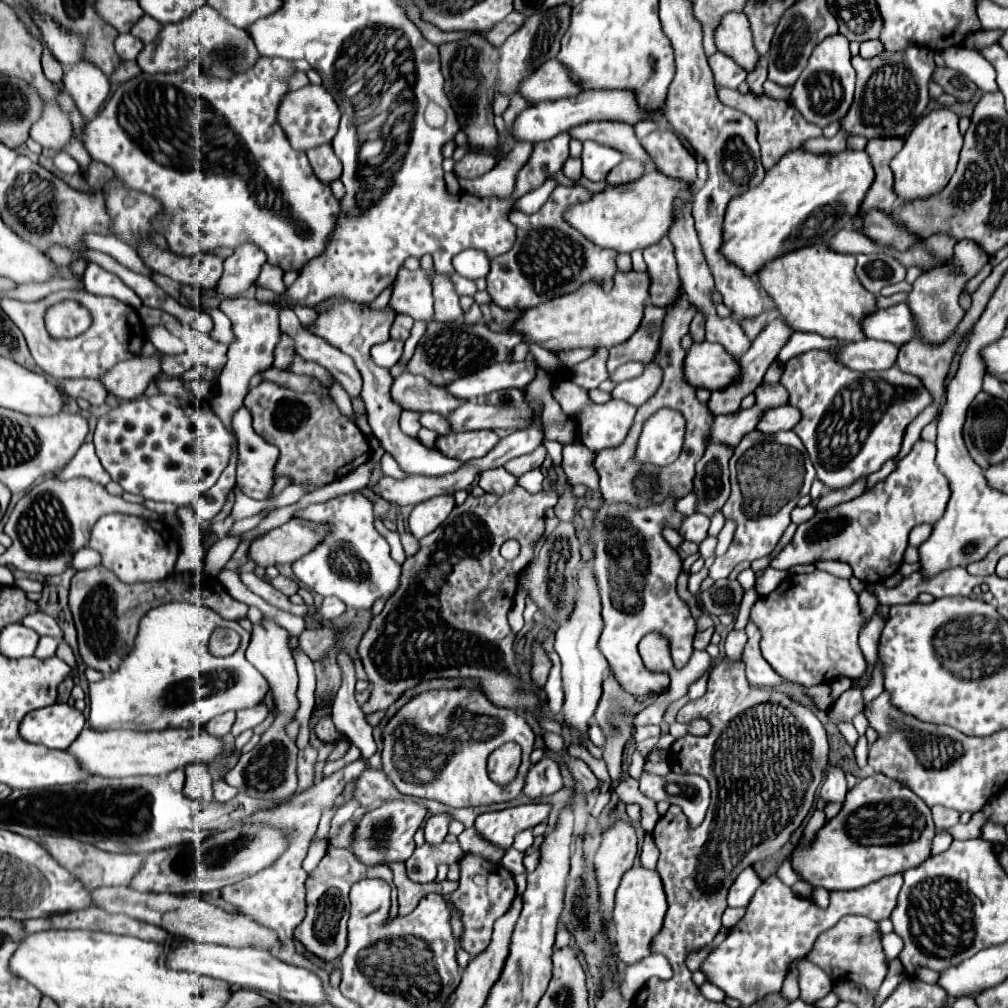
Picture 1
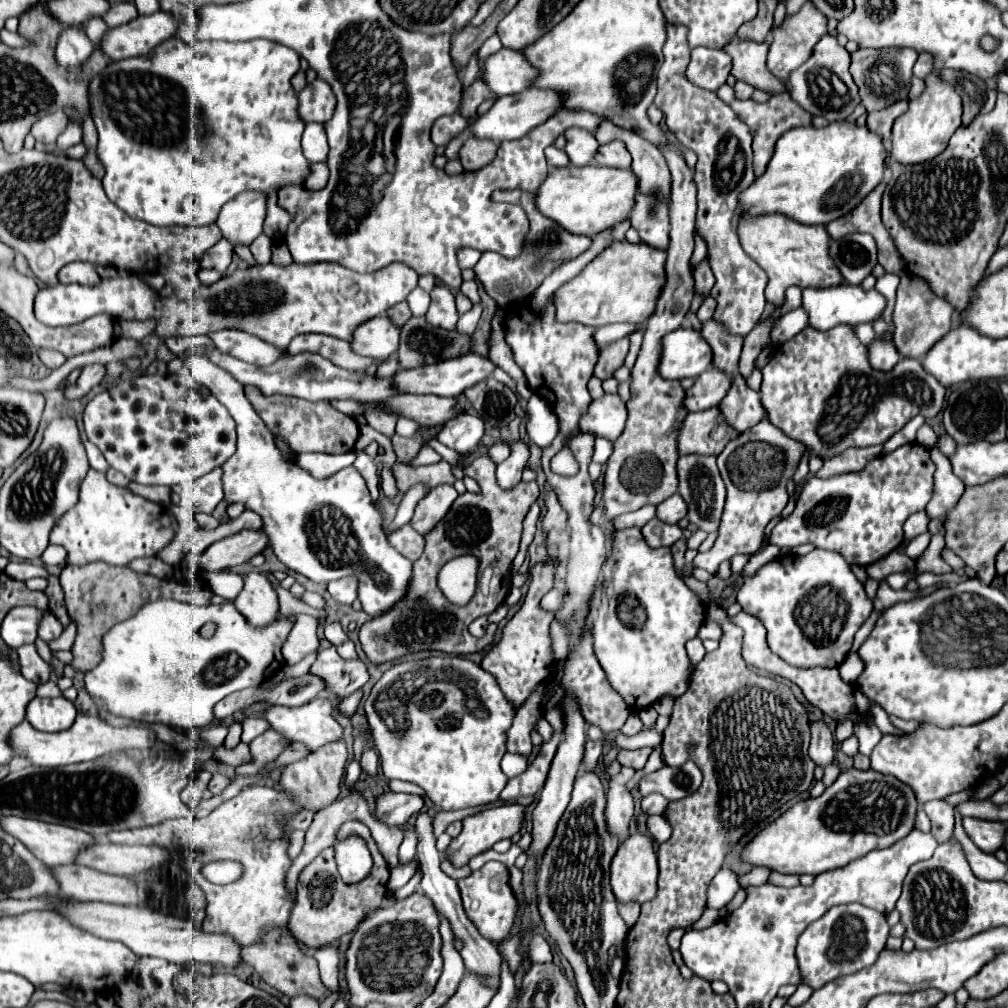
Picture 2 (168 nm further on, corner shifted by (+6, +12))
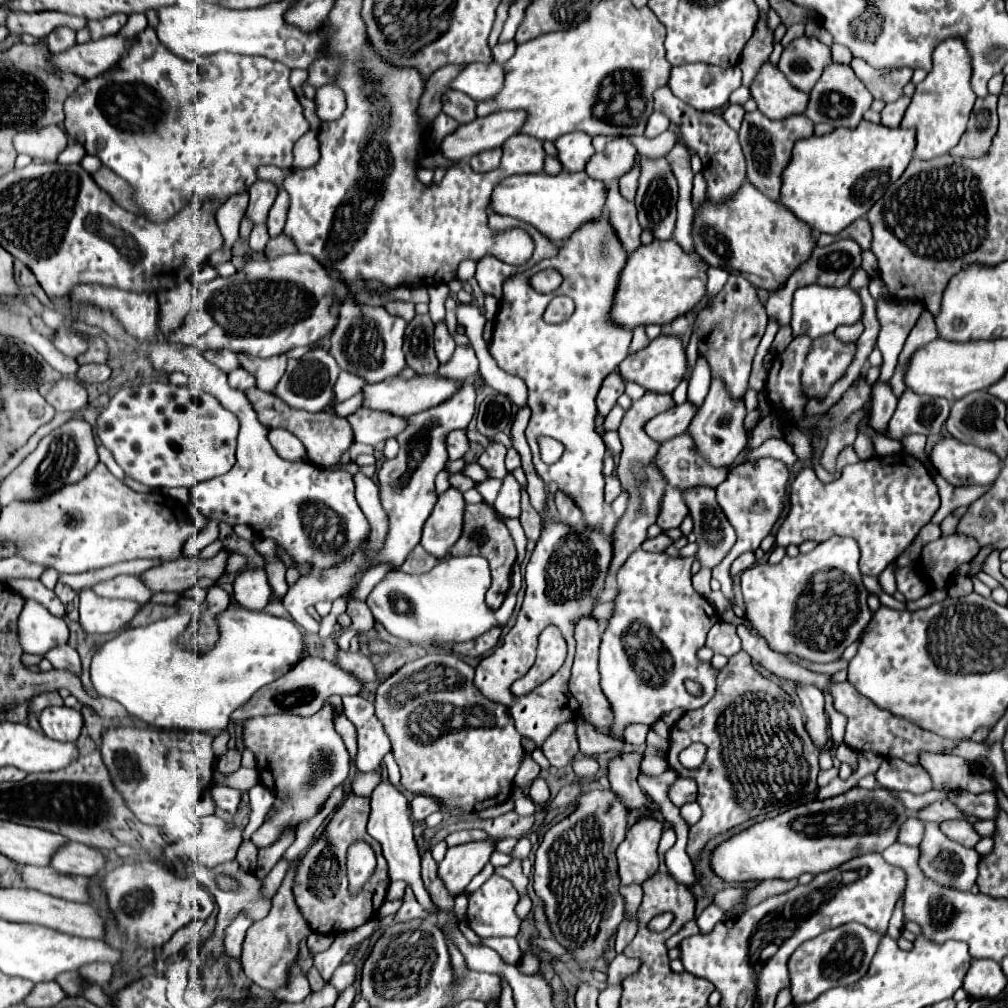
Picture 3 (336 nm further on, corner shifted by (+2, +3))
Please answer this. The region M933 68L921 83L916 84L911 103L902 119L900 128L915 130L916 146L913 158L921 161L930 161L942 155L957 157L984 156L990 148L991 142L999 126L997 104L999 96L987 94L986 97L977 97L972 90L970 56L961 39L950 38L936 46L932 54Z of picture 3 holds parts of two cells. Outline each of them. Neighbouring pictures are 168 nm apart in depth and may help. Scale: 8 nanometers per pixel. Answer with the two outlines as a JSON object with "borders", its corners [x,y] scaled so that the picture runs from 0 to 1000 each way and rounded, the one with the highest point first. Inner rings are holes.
{"borders":[[[[942,38],[929,46],[925,54],[926,67],[914,82],[909,83],[904,102],[893,127],[908,129],[906,157],[923,160],[939,155],[958,131],[969,95],[964,89],[962,56],[953,39]]],[[[991,95],[969,96],[961,116],[958,131],[941,153],[949,156],[976,155],[991,125],[989,103]]]]}

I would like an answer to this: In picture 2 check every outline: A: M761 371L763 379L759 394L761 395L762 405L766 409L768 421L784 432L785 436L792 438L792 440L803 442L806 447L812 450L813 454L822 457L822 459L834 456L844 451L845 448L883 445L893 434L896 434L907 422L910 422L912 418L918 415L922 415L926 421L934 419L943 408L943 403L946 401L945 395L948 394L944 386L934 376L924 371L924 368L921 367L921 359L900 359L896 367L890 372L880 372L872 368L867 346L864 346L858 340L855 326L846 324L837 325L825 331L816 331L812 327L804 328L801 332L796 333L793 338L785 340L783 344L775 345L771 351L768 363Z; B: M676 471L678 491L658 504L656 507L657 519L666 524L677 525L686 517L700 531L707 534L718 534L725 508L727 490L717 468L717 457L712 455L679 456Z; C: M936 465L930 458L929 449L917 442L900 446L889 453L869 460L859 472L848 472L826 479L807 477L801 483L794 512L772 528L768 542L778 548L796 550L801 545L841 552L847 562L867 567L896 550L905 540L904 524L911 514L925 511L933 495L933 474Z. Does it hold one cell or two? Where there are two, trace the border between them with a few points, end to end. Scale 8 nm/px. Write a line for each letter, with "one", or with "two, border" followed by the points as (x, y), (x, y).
A: one
B: two, border (676, 491), (687, 506), (685, 516)
C: one

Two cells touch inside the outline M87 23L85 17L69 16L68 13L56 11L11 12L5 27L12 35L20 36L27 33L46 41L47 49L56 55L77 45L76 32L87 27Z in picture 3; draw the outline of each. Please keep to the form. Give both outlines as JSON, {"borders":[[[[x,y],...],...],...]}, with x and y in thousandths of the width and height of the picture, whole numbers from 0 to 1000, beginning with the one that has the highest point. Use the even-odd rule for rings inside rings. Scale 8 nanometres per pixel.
{"borders":[[[[40,11],[39,13],[11,12],[8,15],[6,28],[10,34],[33,35],[42,41],[46,41],[49,33],[53,33],[59,27],[68,27],[72,31],[78,31],[86,27],[87,20],[81,16],[68,16],[67,13],[56,11]]],[[[68,27],[55,29],[53,33],[49,33],[48,35],[46,40],[47,49],[53,55],[63,53],[64,50],[71,48],[72,45],[76,45],[75,32]]]]}

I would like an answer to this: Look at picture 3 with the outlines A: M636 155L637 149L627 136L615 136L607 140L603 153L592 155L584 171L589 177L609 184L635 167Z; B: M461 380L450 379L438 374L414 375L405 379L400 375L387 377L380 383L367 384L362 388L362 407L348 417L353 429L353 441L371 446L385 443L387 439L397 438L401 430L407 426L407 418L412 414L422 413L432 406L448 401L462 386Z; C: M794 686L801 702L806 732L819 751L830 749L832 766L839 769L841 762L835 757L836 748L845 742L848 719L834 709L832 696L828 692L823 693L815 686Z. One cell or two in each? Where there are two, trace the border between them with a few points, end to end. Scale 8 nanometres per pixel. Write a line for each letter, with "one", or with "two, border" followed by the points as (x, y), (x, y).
A: one
B: two, border (362, 407), (376, 408), (406, 418)
C: two, border (823, 693), (823, 708), (828, 717), (827, 723), (831, 741), (829, 748)

